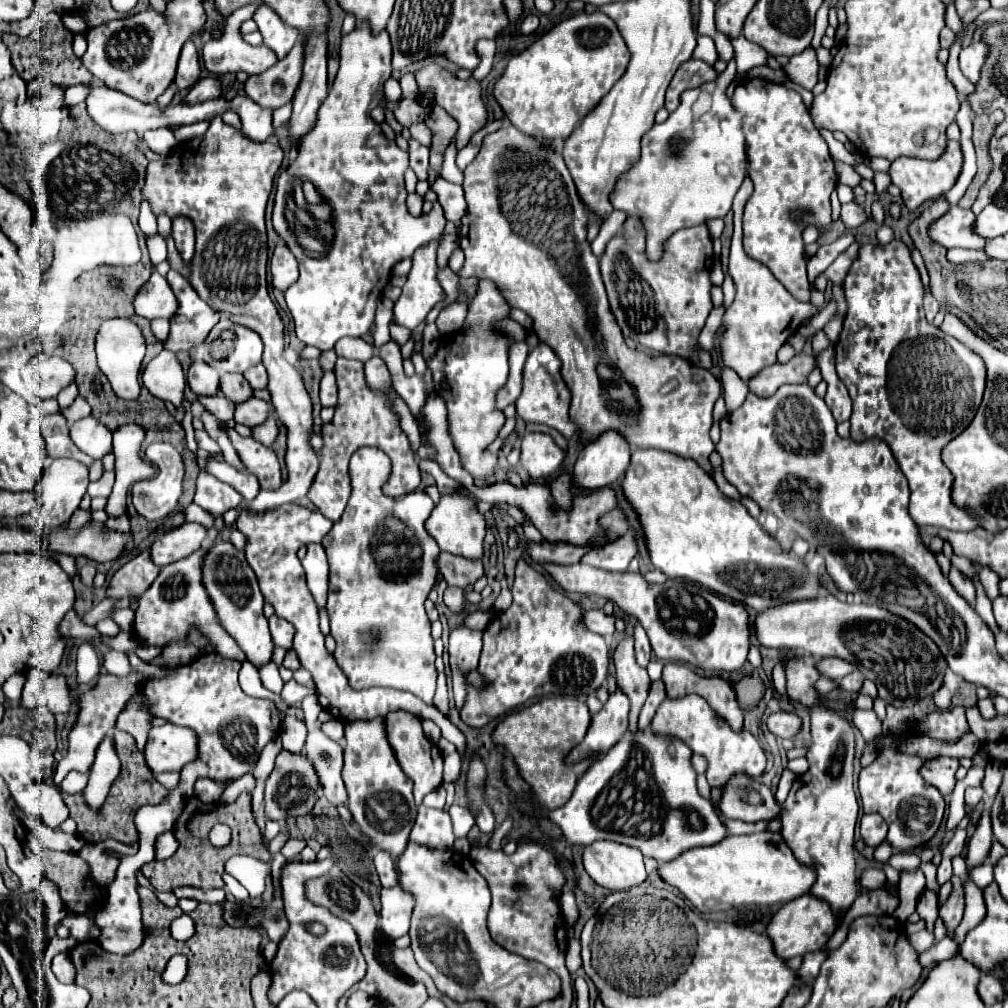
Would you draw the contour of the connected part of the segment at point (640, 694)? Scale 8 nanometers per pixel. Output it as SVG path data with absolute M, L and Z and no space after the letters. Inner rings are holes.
M625 637L613 653L615 661L615 681L619 689L629 697L629 731L637 731L637 717L647 699L651 679L643 667L637 665L633 653L633 637Z

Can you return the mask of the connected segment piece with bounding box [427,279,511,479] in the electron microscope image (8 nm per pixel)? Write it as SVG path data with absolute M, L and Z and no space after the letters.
M481 279L475 297L469 301L469 313L465 319L467 329L449 341L441 341L435 357L427 361L433 369L435 391L443 397L449 409L449 433L453 437L453 445L463 467L477 479L485 479L493 473L497 453L485 453L485 447L493 443L497 431L505 423L503 411L495 409L495 395L505 385L509 375L507 347L511 341L493 331L493 323L507 319L509 309L511 307L505 303L497 285L489 279Z

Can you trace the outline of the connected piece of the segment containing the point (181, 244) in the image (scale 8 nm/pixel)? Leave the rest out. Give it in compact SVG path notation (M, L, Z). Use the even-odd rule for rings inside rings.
M179 217L179 219L173 219L173 233L171 237L175 239L175 245L177 245L177 251L181 253L183 261L191 261L193 257L193 245L195 245L195 231L193 231L193 223L185 217Z

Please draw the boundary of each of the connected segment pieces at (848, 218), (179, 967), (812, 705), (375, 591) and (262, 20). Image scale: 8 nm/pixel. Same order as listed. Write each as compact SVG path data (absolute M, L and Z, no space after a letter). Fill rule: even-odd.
M851 201L851 203L847 203L847 205L841 207L841 217L839 217L839 219L843 221L843 225L845 225L847 229L855 229L855 227L859 227L863 221L867 221L867 215L865 215L865 211L863 211L855 201Z
M174 955L165 967L162 979L170 985L177 985L183 981L187 973L187 959L183 955Z
M801 655L797 661L789 661L785 665L785 669L787 669L787 695L791 699L801 701L803 705L807 705L811 709L811 737L813 737L813 743L811 743L809 753L807 753L809 771L795 777L793 787L791 787L785 803L781 805L783 807L783 811L781 811L781 823L783 823L781 835L783 835L785 843L791 847L793 855L799 859L799 863L803 863L805 867L811 867L817 875L815 883L811 885L809 895L819 895L819 899L827 901L831 907L835 907L835 911L839 911L839 915L843 915L857 897L857 893L855 893L855 889L857 889L855 849L853 849L853 831L855 831L857 813L859 813L857 797L855 797L855 791L853 791L855 727L845 717L817 707L817 693L813 691L813 683L817 681L819 673L815 669L815 663L817 661L811 655Z
M361 447L355 451L349 465L353 487L349 505L321 541L329 559L327 613L331 635L337 641L333 657L353 689L391 687L409 691L425 703L431 703L437 671L433 665L431 623L425 615L423 601L435 587L439 573L439 547L425 529L427 515L431 515L435 503L421 489L405 495L405 499L385 497L382 488L390 472L389 457L377 447ZM387 515L407 523L407 527L415 531L415 539L419 539L419 559L411 563L411 575L407 577L387 579L387 575L379 575L379 567L375 567L375 559L371 559L371 535L375 535Z
M259 5L259 9L253 13L253 21L257 23L263 43L273 49L279 59L283 59L291 51L295 39L299 37L299 33L287 27L267 5Z

